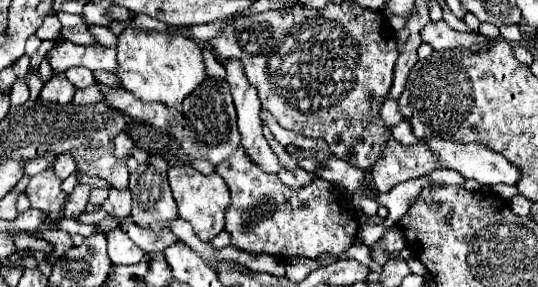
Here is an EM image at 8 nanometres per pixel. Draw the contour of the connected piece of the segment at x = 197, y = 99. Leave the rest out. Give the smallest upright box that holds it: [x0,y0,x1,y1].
[98,76,240,166]

